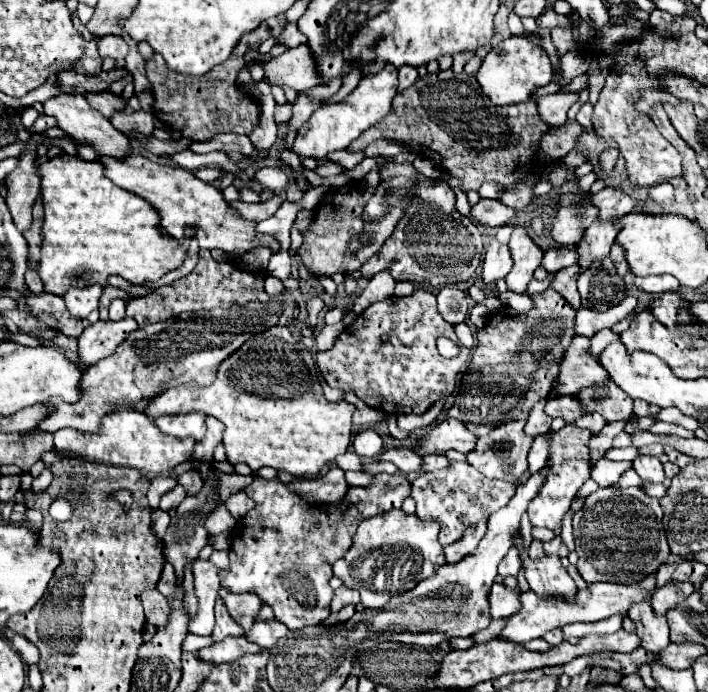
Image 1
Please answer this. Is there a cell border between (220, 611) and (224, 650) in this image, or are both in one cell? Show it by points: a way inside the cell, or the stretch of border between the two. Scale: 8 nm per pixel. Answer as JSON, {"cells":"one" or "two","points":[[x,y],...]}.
{"cells":"two","points":[[215,642],[222,641],[223,639],[226,639],[230,636],[240,637],[245,635]]}

